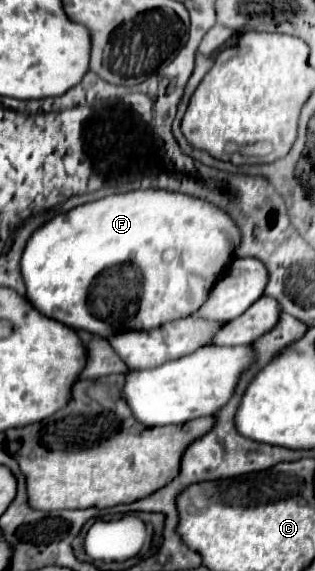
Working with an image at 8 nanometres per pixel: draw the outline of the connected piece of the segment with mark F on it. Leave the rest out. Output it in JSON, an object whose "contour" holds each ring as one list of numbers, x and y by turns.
{"contour":[[140,189,108,195,104,199,78,205,64,215,56,215,32,233,22,253,20,267,22,279,26,283,26,299,42,315,54,315,56,321,72,329,84,329,104,337,104,325,100,325,96,317,88,317,88,309,84,309,88,285,92,285,92,277,96,277,100,269,108,269,108,265,124,265,124,261,128,259,136,261,136,269,144,273,144,301,140,301,140,317,136,317,136,329,154,329,164,325,166,321,182,319,188,313,200,309,200,305,208,299,208,293,216,283,216,277,220,277,220,271,224,271,228,259,234,257,234,249,238,247,238,243,238,227,224,211,220,211,212,203,184,193]]}

